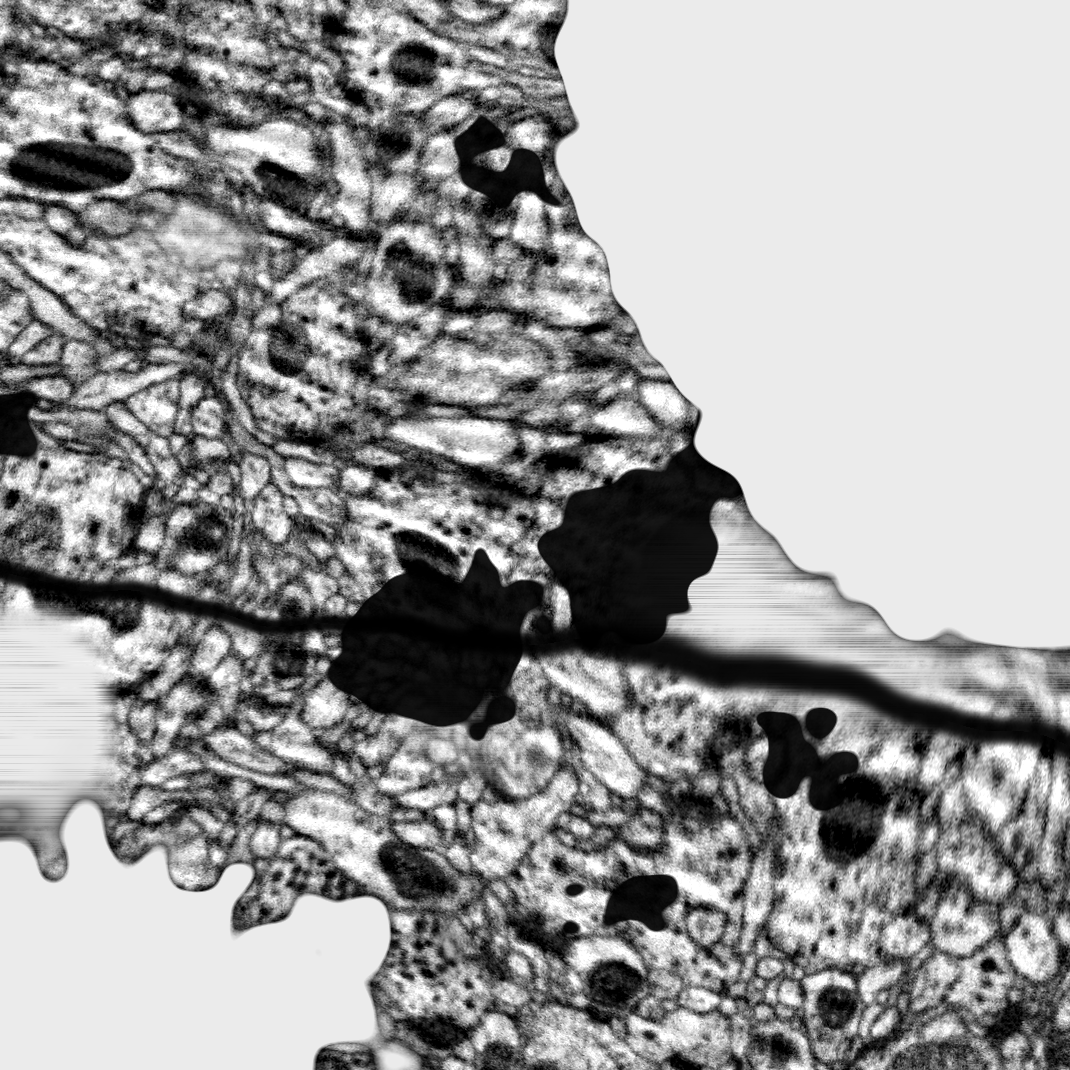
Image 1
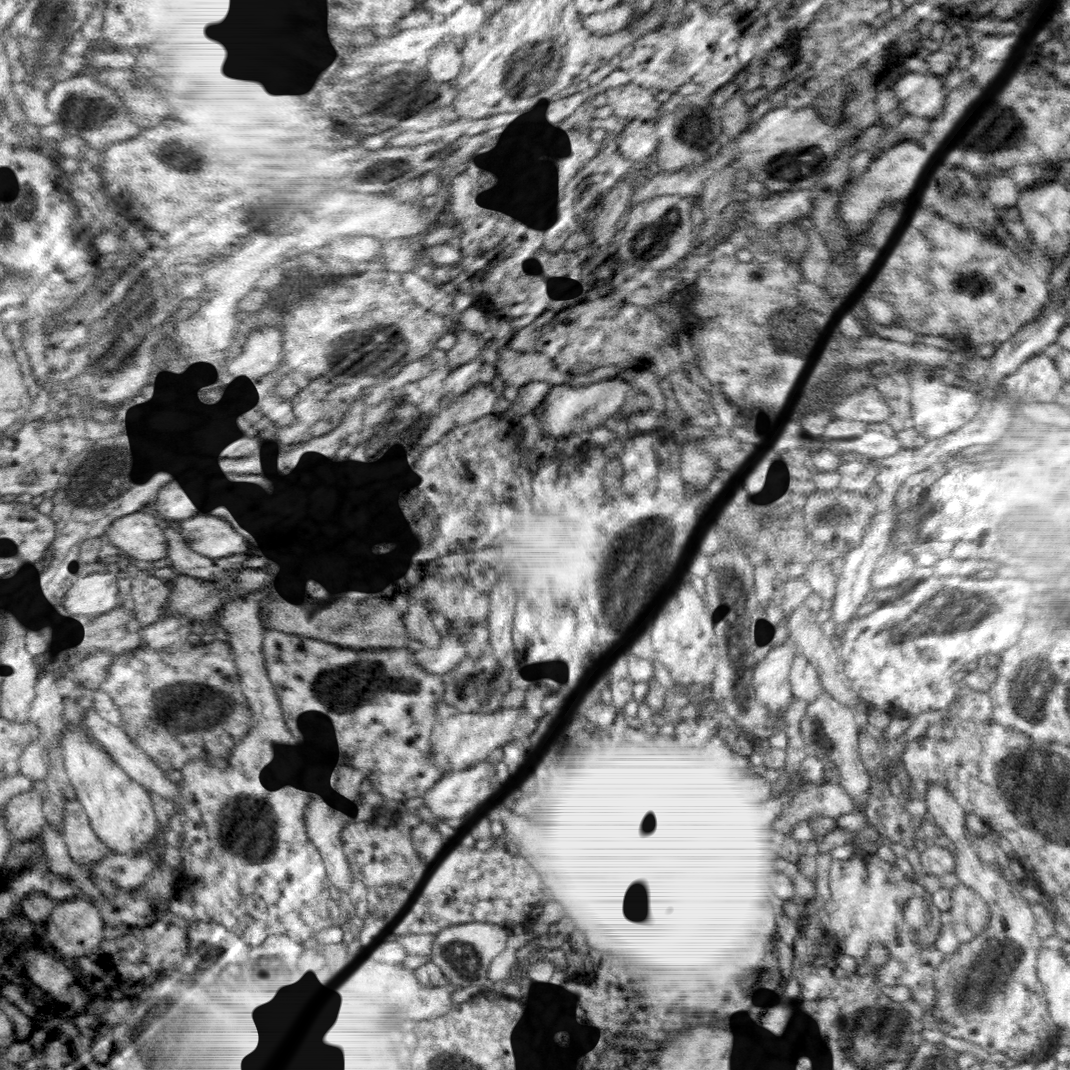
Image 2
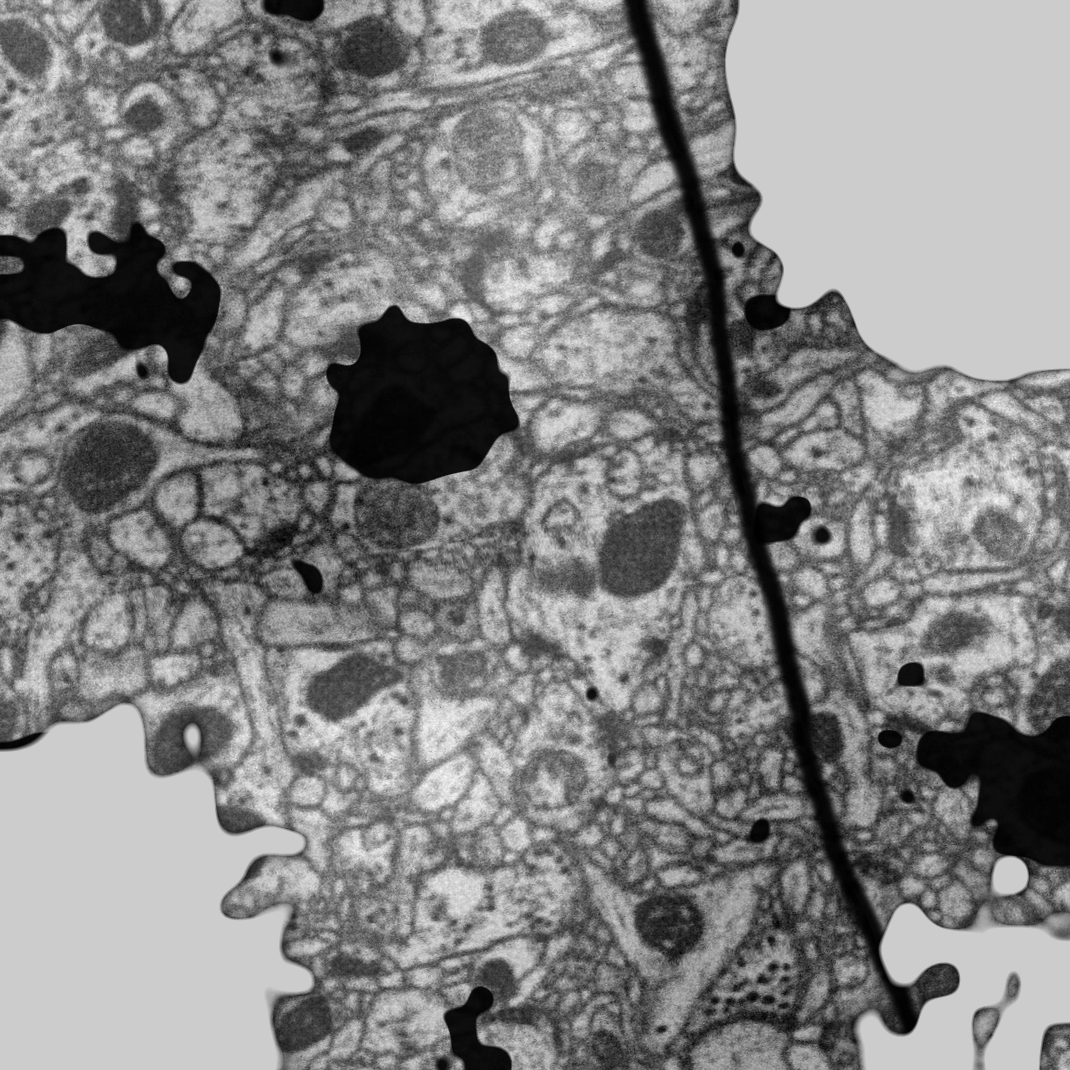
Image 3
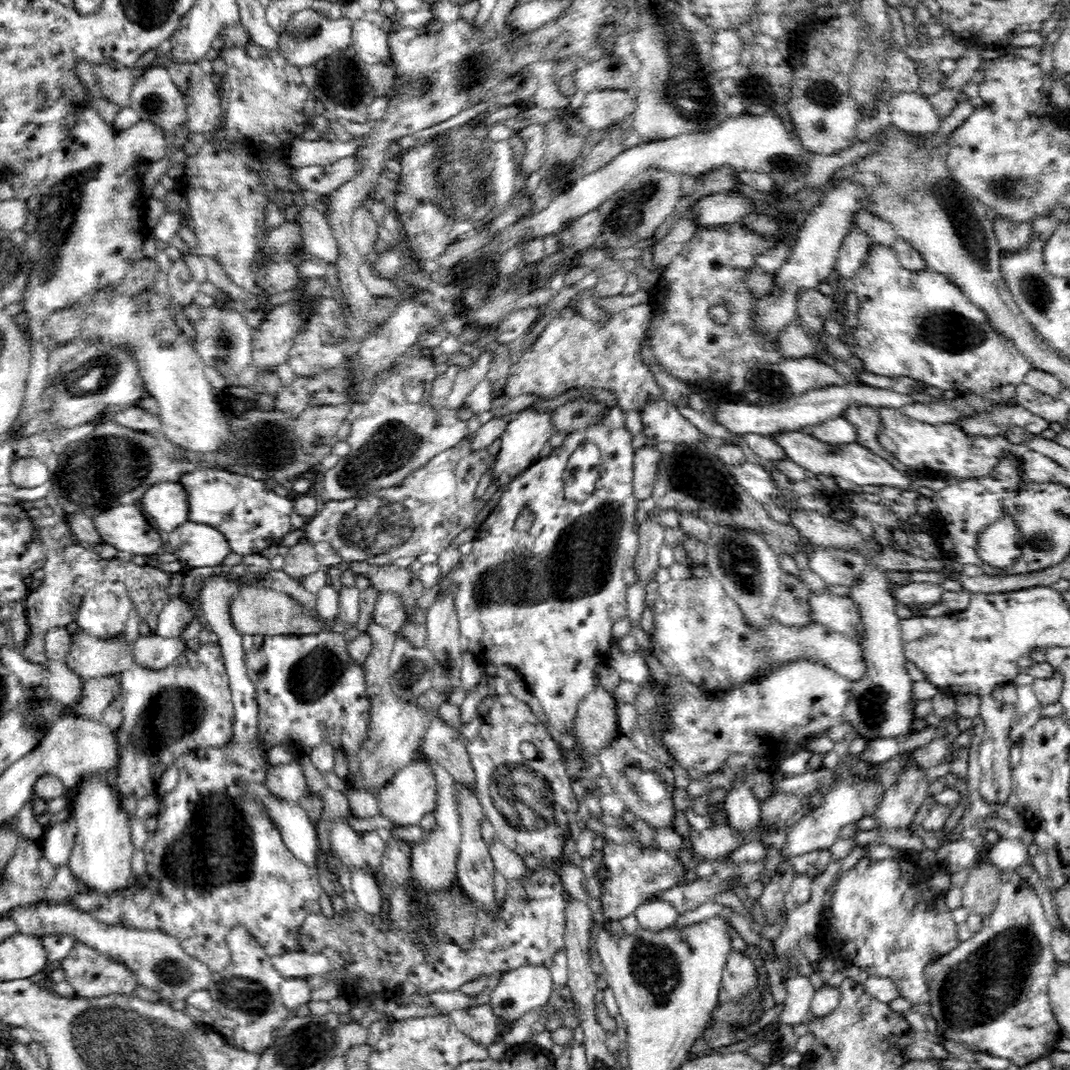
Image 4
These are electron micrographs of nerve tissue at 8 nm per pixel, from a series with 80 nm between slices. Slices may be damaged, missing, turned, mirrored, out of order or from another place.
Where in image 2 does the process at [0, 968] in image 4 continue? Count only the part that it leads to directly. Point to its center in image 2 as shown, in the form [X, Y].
[75, 927]

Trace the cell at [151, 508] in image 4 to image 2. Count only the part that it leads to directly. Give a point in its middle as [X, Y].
[180, 499]

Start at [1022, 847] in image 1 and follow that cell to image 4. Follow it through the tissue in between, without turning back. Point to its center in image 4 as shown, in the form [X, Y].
[58, 845]

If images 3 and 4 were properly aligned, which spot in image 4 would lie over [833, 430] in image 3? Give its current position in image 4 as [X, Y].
[854, 444]

